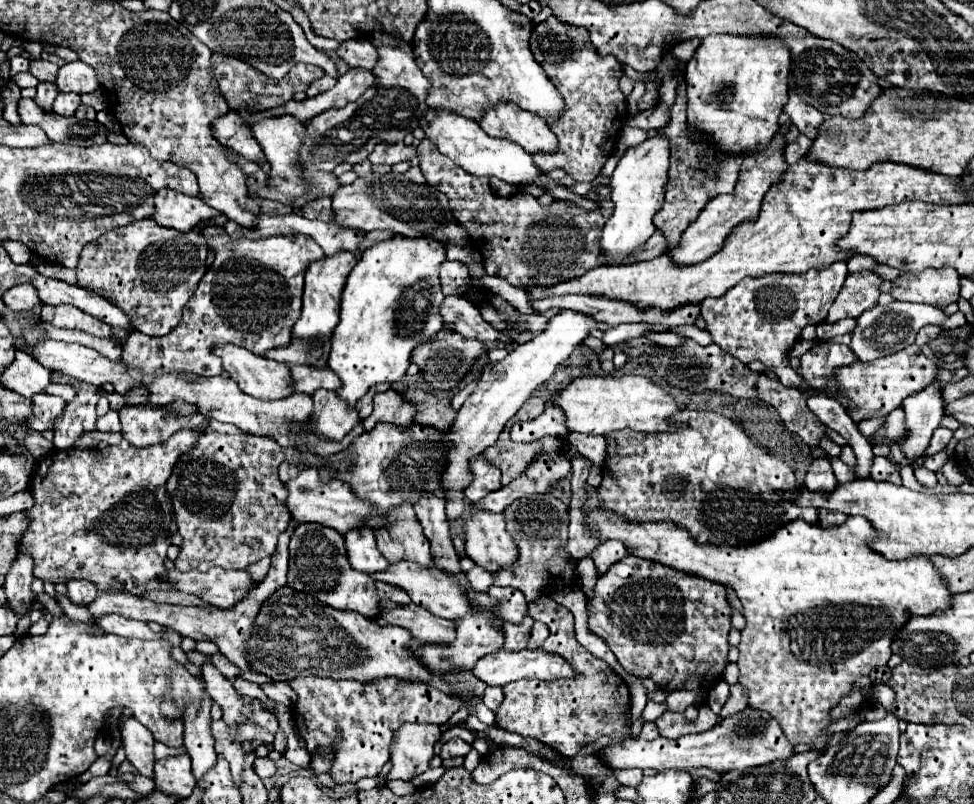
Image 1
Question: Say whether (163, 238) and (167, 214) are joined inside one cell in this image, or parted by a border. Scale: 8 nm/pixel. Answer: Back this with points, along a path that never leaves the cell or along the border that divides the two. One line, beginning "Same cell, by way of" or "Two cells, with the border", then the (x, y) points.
Two cells, with the border (152, 218), (154, 221), (156, 221), (158, 225), (161, 225), (162, 227), (177, 229), (178, 231), (188, 232), (196, 229)

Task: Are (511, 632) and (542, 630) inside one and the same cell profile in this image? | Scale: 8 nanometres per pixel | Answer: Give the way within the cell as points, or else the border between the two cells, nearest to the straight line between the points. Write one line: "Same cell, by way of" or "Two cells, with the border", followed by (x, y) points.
Two cells, with the border (527, 648), (528, 639), (532, 630), (532, 625), (535, 623), (535, 621)

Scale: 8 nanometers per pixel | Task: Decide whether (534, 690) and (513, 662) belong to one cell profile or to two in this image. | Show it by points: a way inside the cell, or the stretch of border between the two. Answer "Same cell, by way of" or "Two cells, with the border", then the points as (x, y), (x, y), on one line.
Two cells, with the border (503, 688), (508, 683), (518, 682), (522, 679), (557, 681), (575, 678), (574, 668), (566, 659), (557, 656), (557, 653), (544, 651), (542, 648)

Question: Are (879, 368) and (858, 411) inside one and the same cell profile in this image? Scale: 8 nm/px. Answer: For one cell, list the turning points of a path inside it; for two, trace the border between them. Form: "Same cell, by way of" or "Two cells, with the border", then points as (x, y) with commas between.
Same cell, by way of (869, 396), (865, 409)

